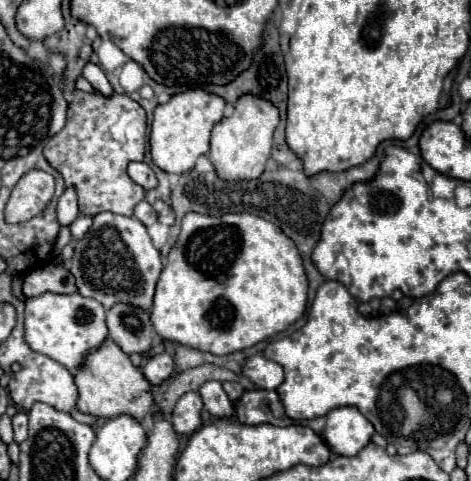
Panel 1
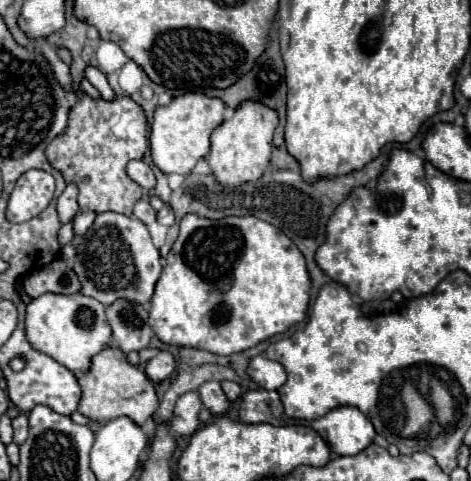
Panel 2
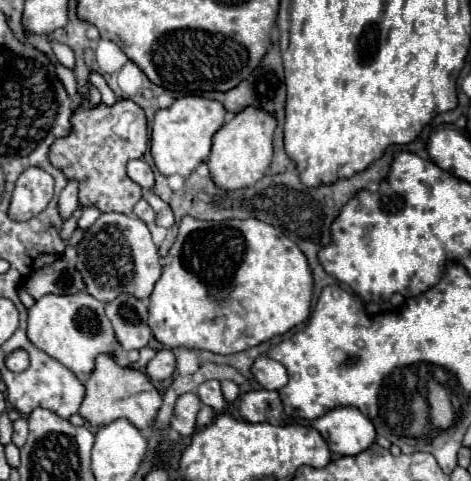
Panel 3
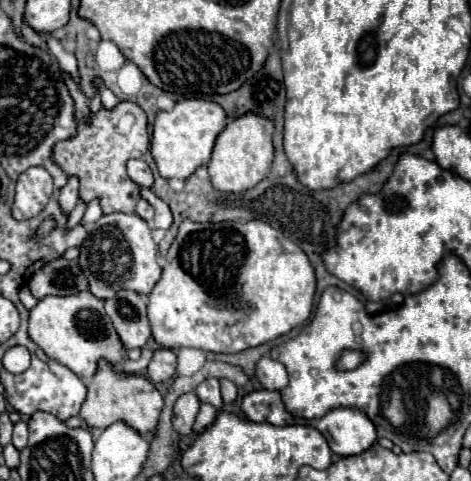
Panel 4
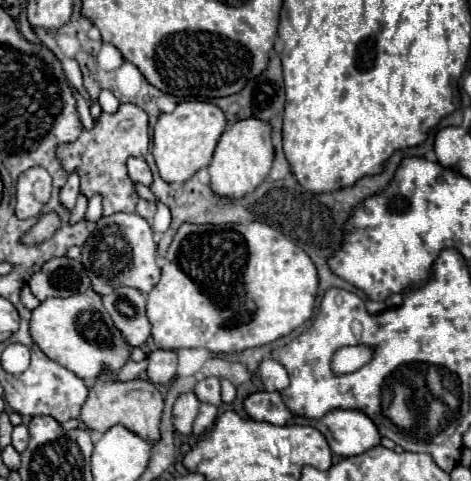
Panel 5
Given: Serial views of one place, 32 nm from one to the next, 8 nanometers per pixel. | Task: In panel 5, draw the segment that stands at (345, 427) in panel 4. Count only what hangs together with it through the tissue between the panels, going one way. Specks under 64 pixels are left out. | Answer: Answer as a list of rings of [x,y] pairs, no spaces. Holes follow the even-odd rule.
[[[332,410],[324,418],[314,420],[312,426],[316,426],[326,436],[332,452],[338,456],[346,456],[346,458],[358,456],[380,444],[380,432],[378,432],[376,424],[368,416],[364,416],[360,410]]]

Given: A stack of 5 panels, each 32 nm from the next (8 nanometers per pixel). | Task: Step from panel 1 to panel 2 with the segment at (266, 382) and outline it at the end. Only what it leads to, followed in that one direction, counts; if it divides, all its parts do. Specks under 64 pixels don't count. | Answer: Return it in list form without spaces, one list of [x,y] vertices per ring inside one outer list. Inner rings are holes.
[[[264,356],[252,358],[252,362],[248,366],[248,374],[264,390],[278,390],[286,380],[286,372],[284,372],[282,364],[274,362],[270,358],[264,358]]]

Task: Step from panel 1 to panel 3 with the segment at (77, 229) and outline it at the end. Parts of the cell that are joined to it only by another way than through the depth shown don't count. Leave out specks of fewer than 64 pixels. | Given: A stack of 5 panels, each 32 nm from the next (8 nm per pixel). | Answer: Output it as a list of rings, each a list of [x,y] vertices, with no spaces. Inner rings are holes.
[[[88,206],[88,208],[84,210],[84,214],[82,214],[82,218],[78,220],[78,226],[80,226],[80,228],[88,228],[90,224],[96,222],[96,218],[98,218],[100,214],[102,214],[102,212],[100,212],[96,206]]]

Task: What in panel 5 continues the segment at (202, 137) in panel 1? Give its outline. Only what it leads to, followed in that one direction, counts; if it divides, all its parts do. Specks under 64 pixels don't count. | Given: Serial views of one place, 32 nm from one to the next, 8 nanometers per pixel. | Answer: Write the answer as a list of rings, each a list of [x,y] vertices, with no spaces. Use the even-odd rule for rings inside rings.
[[[180,102],[174,112],[162,114],[158,118],[158,124],[154,126],[152,138],[152,154],[156,158],[160,178],[168,184],[182,184],[188,178],[192,178],[198,170],[208,168],[224,130],[224,112],[210,102]]]

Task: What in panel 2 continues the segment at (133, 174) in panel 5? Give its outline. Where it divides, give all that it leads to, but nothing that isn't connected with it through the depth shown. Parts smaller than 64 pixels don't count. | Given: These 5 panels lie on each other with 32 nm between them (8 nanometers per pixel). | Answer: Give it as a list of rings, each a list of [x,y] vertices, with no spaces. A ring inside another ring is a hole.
[[[130,160],[128,162],[128,176],[136,184],[140,184],[144,190],[152,190],[156,186],[156,178],[154,178],[152,168],[142,160]]]

